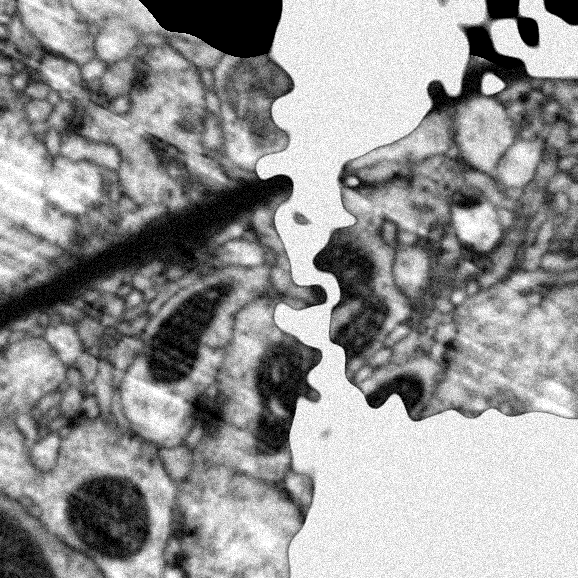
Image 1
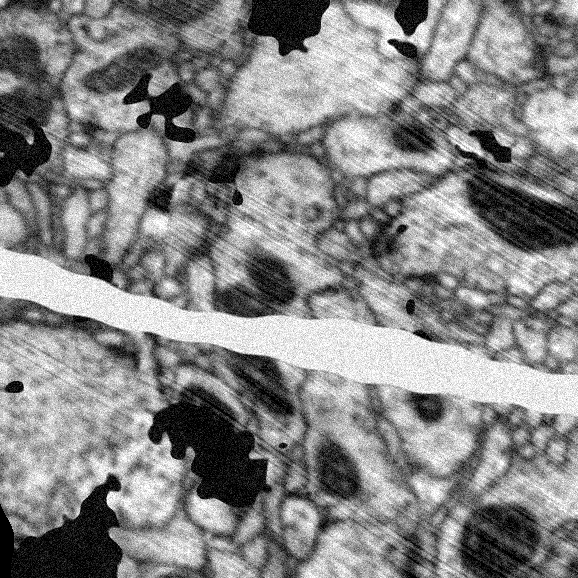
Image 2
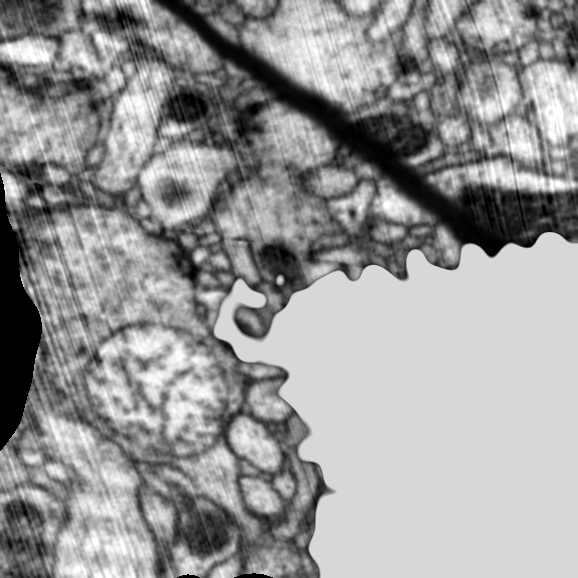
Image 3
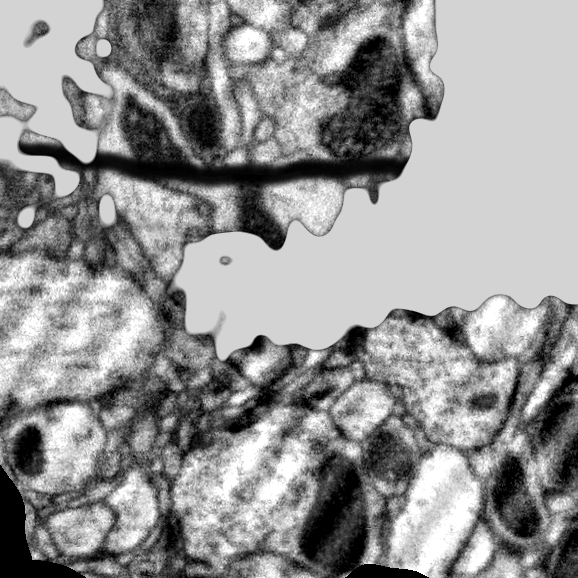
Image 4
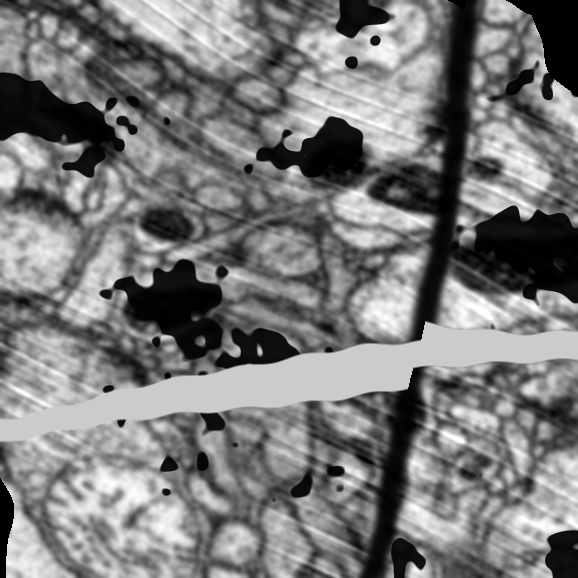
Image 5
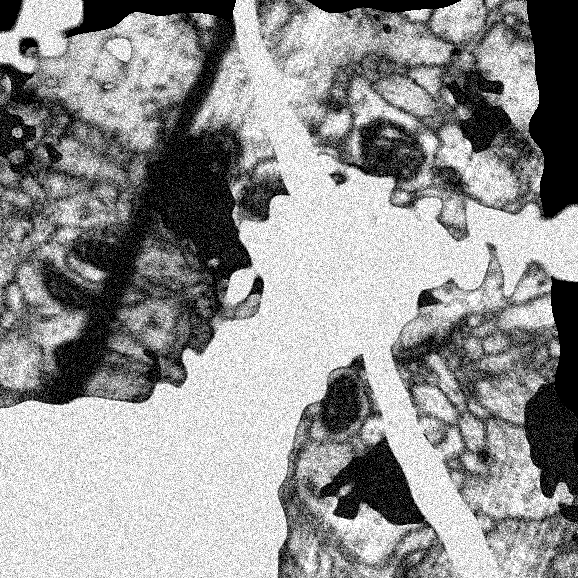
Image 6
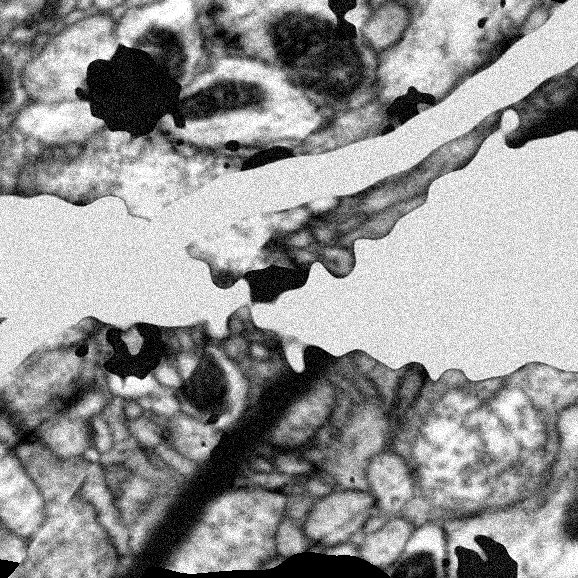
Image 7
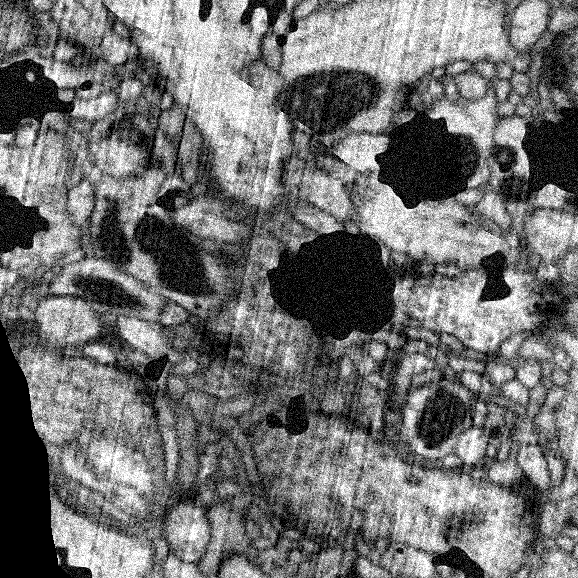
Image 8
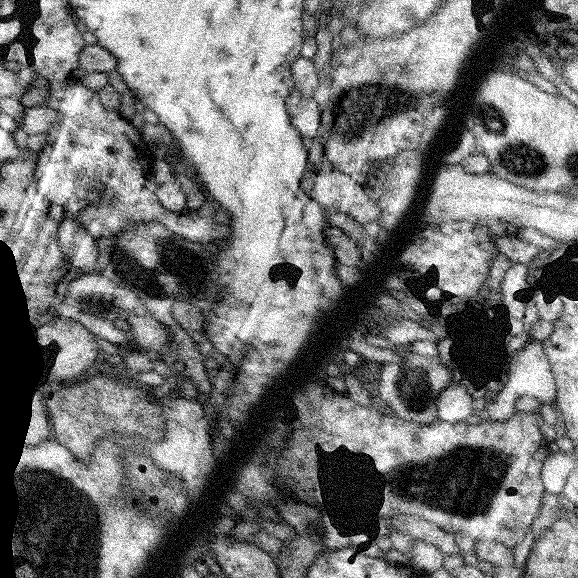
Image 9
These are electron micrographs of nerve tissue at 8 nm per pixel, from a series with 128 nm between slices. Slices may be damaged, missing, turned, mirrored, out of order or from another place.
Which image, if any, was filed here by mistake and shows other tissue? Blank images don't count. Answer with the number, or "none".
4

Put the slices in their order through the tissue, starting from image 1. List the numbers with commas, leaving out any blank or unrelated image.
1, 2, 3, 5, 6, 7, 8, 9

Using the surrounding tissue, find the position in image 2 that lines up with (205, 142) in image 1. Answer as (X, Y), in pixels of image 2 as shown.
(457, 42)

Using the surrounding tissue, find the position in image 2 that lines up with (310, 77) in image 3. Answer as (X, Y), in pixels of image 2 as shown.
(339, 76)

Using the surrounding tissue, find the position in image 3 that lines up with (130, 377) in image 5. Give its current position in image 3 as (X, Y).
(172, 267)

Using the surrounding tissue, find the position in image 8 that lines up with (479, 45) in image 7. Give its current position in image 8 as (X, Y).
(182, 69)

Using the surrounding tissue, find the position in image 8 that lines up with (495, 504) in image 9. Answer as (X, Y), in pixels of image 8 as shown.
(493, 552)

